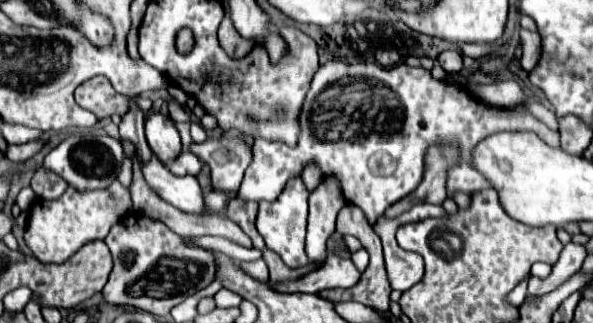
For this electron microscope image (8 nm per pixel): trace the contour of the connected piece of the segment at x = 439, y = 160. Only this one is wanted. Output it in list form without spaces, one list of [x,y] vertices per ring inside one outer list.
[[[430,146],[430,150],[426,150],[426,174],[418,184],[418,190],[402,198],[402,202],[390,206],[384,216],[396,218],[410,210],[414,204],[422,202],[442,204],[446,198],[446,170],[454,158],[458,158],[458,150],[438,150],[438,146]]]

